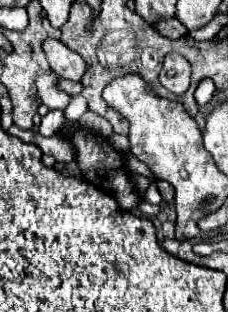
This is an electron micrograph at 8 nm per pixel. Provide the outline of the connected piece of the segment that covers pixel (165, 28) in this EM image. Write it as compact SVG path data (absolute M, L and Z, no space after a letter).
M176 17L166 19L166 21L160 21L160 23L156 25L156 29L158 29L158 33L162 33L162 35L168 37L168 39L180 39L180 37L188 35L188 29L186 29Z

